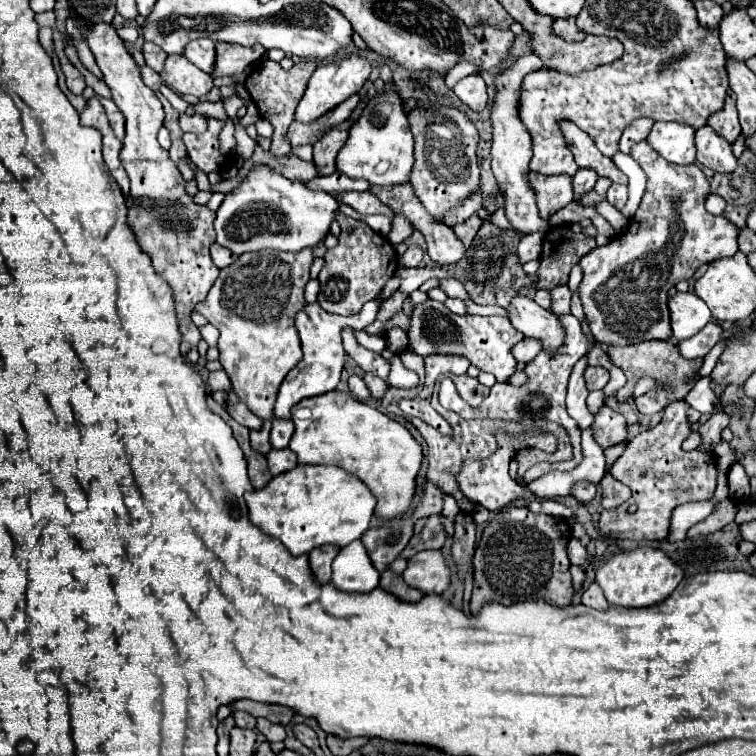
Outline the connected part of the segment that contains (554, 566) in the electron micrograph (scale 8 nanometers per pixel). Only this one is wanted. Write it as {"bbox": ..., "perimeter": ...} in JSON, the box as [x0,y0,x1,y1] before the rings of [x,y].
{"bbox":[470,507,574,611],"perimeter":[[[526,507],[500,511],[484,527],[484,535],[474,553],[474,591],[470,609],[480,611],[486,601],[510,605],[516,601],[544,599],[558,607],[572,603],[574,587],[570,577],[570,561],[566,545],[572,537],[572,527],[566,519],[552,515],[536,515]]]}

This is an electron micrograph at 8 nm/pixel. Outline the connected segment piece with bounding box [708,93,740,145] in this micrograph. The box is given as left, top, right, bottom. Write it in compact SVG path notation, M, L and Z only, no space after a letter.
M728 93L726 97L726 105L722 111L714 113L708 121L708 125L722 135L730 145L738 139L740 135L740 125L738 125L738 113L736 113L736 97L732 93Z

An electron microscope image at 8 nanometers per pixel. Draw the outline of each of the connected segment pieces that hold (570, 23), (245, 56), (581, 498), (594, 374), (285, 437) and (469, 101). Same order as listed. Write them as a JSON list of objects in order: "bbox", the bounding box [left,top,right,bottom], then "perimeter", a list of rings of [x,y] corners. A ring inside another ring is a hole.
[{"bbox":[554,17,586,41],"perimeter":[[[568,17],[562,21],[554,21],[554,31],[564,39],[564,41],[582,41],[586,37],[586,33],[582,33],[580,29],[576,29],[576,19]]]},{"bbox":[212,43,266,77],"perimeter":[[[216,43],[216,69],[212,77],[232,77],[236,73],[242,73],[248,65],[252,65],[256,59],[260,59],[266,53],[262,45],[234,45],[234,43]]]},{"bbox":[570,483,596,503],"perimeter":[[[580,483],[580,489],[582,489],[582,487],[584,487],[584,490],[571,490],[570,495],[575,497],[580,503],[590,503],[596,495],[596,490],[594,490],[596,485],[592,485],[592,490],[590,490],[590,485]],[[586,487],[588,487],[588,489],[586,489]]]},{"bbox":[584,367,610,391],"perimeter":[[[586,367],[584,379],[588,391],[596,391],[596,389],[604,389],[604,385],[610,381],[610,373],[604,367]]]},{"bbox":[270,421,294,449],"perimeter":[[[272,421],[272,433],[270,433],[270,445],[272,445],[272,449],[284,449],[284,447],[288,447],[292,431],[294,431],[292,421]]]},{"bbox":[454,73,488,111],"perimeter":[[[476,73],[470,75],[466,79],[462,79],[456,87],[454,93],[460,97],[462,103],[466,103],[472,111],[482,111],[486,107],[488,101],[488,93],[486,93],[486,83],[484,79]]]}]

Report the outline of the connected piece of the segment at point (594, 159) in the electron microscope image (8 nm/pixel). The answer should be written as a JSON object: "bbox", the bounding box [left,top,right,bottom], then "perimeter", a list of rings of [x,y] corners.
{"bbox":[562,121,628,185],"perimeter":[[[564,121],[562,123],[562,133],[564,133],[564,139],[566,139],[568,147],[574,153],[574,159],[576,159],[578,167],[592,169],[600,177],[606,177],[606,179],[610,179],[614,183],[624,183],[624,185],[628,183],[628,177],[612,163],[612,159],[604,157],[596,149],[594,141],[590,141],[590,137],[582,129],[578,129],[574,123]]]}

